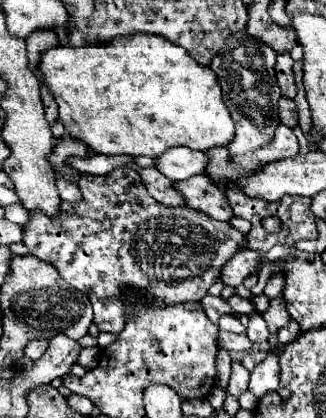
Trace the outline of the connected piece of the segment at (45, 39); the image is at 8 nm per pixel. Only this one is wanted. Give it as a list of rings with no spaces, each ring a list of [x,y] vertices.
[[[36,30],[32,32],[28,38],[26,38],[26,44],[28,44],[28,58],[30,58],[30,68],[34,70],[34,74],[40,78],[40,72],[38,72],[38,60],[40,60],[40,54],[48,48],[54,48],[58,46],[58,38],[56,38],[56,32],[54,30]]]

